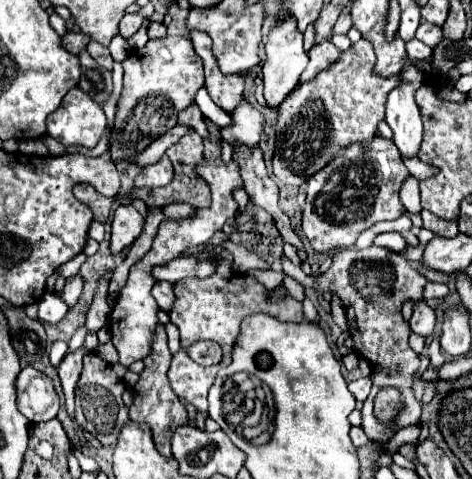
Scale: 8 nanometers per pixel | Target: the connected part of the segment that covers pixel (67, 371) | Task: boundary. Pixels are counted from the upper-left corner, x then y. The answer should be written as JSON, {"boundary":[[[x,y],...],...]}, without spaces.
{"boundary":[[[79,347],[77,351],[69,351],[65,355],[65,359],[59,365],[59,377],[61,377],[61,385],[63,385],[63,393],[65,393],[65,405],[67,405],[67,413],[71,418],[75,419],[75,389],[80,378],[83,368],[83,357],[89,351],[85,347]]]}

